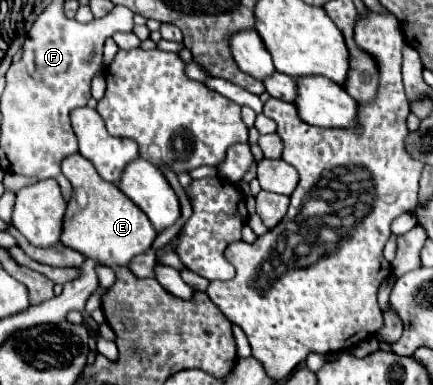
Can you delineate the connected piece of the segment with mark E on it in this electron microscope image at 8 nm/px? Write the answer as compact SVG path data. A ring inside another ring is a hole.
M72 154L62 162L62 172L72 182L74 188L72 200L76 202L82 200L80 204L82 208L78 208L74 216L72 216L72 200L68 202L66 228L64 236L60 238L64 246L74 248L86 258L92 258L98 264L112 268L128 266L132 258L152 248L152 242L156 240L156 230L152 228L148 216L144 216L144 212L140 212L140 208L136 208L136 204L132 204L132 200L128 200L116 184L100 178L90 160L86 160L80 154Z

